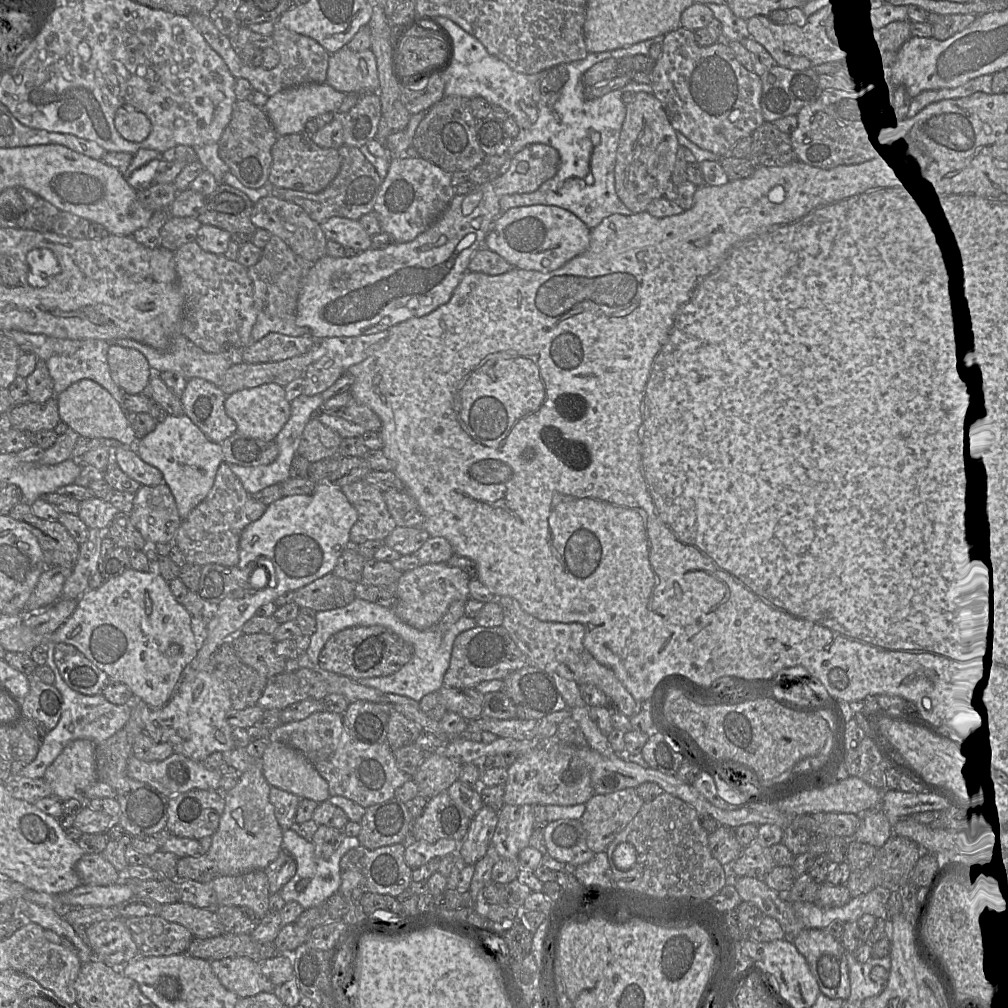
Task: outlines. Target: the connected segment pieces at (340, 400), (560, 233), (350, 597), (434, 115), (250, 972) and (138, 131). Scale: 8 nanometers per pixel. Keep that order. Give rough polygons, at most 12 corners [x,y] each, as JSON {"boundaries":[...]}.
{"boundaries":[[[350,391],[333,396],[319,411],[379,432],[380,418]],[[556,205],[502,212],[485,246],[513,268],[550,272],[591,229]],[[329,573],[295,591],[315,612],[356,599],[355,583]],[[471,98],[429,108],[411,147],[449,173],[487,156]],[[250,958],[212,960],[220,983],[239,998],[275,992]],[[129,105],[117,109],[114,125],[131,142],[144,140],[148,117]]]}

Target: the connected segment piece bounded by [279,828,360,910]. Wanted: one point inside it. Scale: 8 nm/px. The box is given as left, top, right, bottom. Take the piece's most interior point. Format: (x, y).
(316, 879)

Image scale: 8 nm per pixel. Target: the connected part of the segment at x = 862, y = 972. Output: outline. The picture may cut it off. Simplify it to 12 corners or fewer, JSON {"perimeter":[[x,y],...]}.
{"perimeter":[[846,951],[850,978],[848,1001],[863,1002],[884,987],[870,978],[876,965],[889,970],[890,956],[859,962]]}

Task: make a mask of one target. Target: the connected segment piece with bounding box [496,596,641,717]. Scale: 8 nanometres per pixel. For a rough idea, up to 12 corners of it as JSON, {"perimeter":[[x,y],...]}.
{"perimeter":[[496,597],[527,666],[592,684],[625,716],[641,704],[584,647],[584,626]]}

